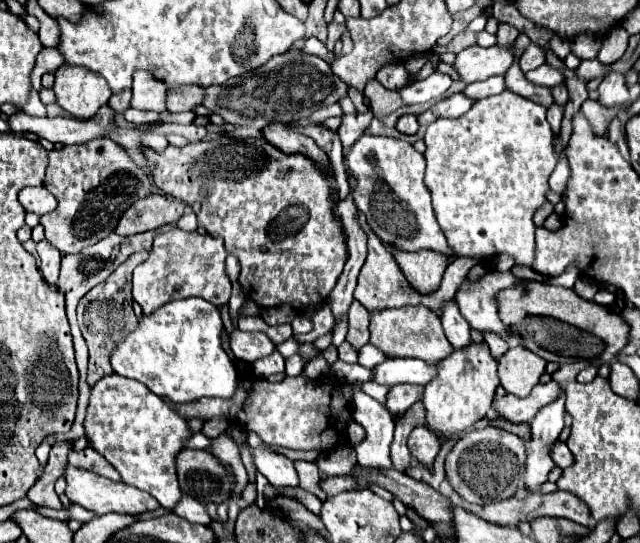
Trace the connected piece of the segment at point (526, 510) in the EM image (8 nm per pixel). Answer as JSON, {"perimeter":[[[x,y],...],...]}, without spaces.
{"perimeter":[[[554,491],[550,495],[528,495],[526,499],[510,497],[490,503],[478,513],[482,519],[498,525],[518,525],[520,519],[532,521],[534,517],[566,517],[582,525],[590,525],[588,507],[568,491]]]}

